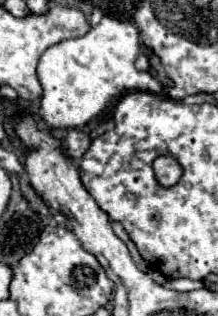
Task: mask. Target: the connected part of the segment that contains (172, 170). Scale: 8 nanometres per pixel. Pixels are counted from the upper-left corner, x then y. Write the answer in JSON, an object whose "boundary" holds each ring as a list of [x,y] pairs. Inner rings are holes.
{"boundary":[[[162,155],[154,161],[154,173],[156,173],[156,179],[160,181],[160,185],[172,187],[182,177],[182,167],[178,165],[176,159]]]}

